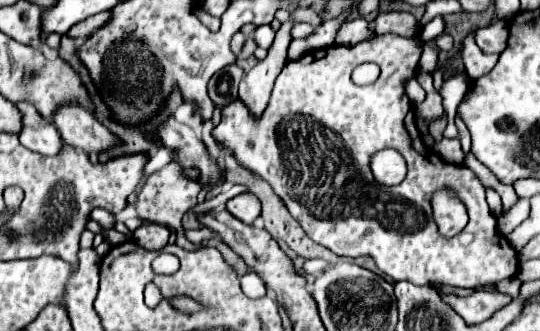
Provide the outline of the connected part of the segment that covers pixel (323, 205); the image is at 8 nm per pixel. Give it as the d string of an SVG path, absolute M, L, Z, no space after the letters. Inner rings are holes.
M384 34L350 48L328 46L322 50L310 50L300 60L292 60L282 68L276 78L270 104L260 120L254 120L248 108L236 100L222 108L222 120L212 130L212 136L222 148L230 150L244 168L252 170L272 186L288 212L314 242L330 248L338 256L372 256L376 266L394 282L408 280L418 286L430 282L482 286L512 278L518 268L518 254L496 228L496 216L490 212L486 202L486 188L470 168L444 162L420 140L416 108L404 90L404 82L416 74L422 48L424 40L420 34L410 38L392 38L392 34ZM362 62L376 62L380 66L380 78L372 86L356 86L350 80L352 70ZM384 148L394 148L406 160L408 174L398 186L382 186L372 176L370 156ZM442 188L456 192L460 202L468 206L470 220L454 238L440 236L432 216L432 194Z

